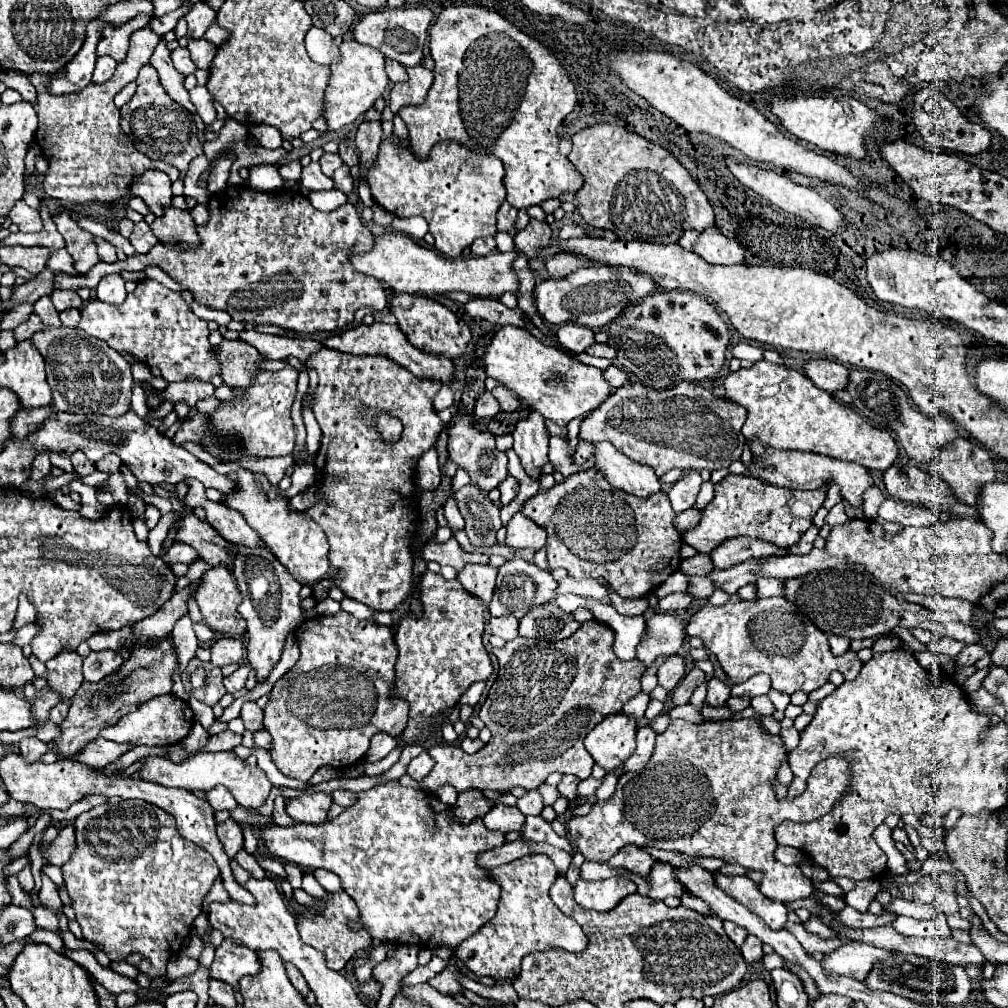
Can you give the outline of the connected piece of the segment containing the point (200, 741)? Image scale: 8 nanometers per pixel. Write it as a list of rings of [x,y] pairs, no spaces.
[[[198,722],[192,726],[192,730],[190,730],[188,738],[184,738],[184,740],[182,740],[184,748],[188,750],[188,754],[194,754],[196,750],[200,750],[206,742],[208,742],[208,734],[206,734],[206,730],[204,730]]]

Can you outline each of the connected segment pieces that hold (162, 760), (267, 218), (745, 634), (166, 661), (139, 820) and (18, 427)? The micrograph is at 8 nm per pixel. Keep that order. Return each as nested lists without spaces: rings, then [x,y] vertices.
[[[234,752],[196,754],[182,764],[174,764],[166,756],[150,756],[144,768],[140,770],[140,776],[142,780],[156,782],[168,788],[186,788],[186,790],[204,790],[204,792],[222,784],[232,792],[236,802],[244,808],[260,808],[272,790],[272,782],[268,780],[268,776],[258,766],[250,766],[246,760],[238,758]]]
[[[228,186],[226,190],[214,194],[208,202],[210,220],[206,226],[198,226],[198,234],[202,234],[202,248],[198,250],[170,250],[170,246],[162,246],[160,242],[148,254],[135,253],[125,261],[118,260],[107,264],[98,262],[90,274],[84,276],[68,276],[58,272],[58,288],[78,290],[80,286],[96,288],[100,278],[106,274],[122,271],[143,271],[147,266],[162,268],[172,280],[180,286],[188,288],[194,294],[194,300],[206,304],[216,310],[224,310],[238,322],[254,322],[254,324],[274,324],[292,332],[314,334],[314,332],[332,332],[340,330],[354,322],[354,314],[358,308],[370,308],[372,312],[380,312],[386,308],[388,298],[382,282],[360,274],[348,260],[350,252],[366,252],[374,244],[372,232],[362,226],[360,216],[352,204],[344,204],[334,212],[320,212],[312,208],[310,200],[290,188],[278,188],[274,192],[256,192],[250,186]]]
[[[780,596],[754,602],[740,600],[724,606],[706,604],[690,618],[686,634],[704,640],[704,646],[716,654],[732,684],[746,682],[750,676],[764,672],[772,678],[772,688],[784,694],[794,694],[798,690],[812,692],[826,684],[834,670],[842,672],[846,680],[854,680],[862,668],[860,658],[852,650],[834,656],[828,646],[828,636],[822,634],[810,618],[800,614],[790,600]]]
[[[172,638],[166,642],[158,642],[158,646],[146,646],[146,650],[134,650],[118,674],[110,674],[110,678],[104,678],[102,682],[84,682],[74,698],[70,700],[70,712],[66,722],[62,722],[60,730],[62,736],[52,742],[52,748],[62,758],[74,758],[78,750],[82,750],[86,744],[90,744],[100,730],[114,726],[122,716],[128,712],[134,712],[144,702],[148,702],[154,696],[170,694],[172,690],[172,674],[176,670],[176,652],[172,648]]]
[[[122,800],[118,804],[96,806],[74,820],[74,830],[76,852],[62,866],[62,876],[84,940],[100,946],[110,962],[124,962],[136,952],[142,956],[136,964],[142,974],[148,978],[166,976],[168,960],[180,952],[184,940],[192,934],[194,918],[202,912],[202,900],[220,874],[214,858],[182,838],[170,814],[146,802]]]
[[[46,406],[46,410],[18,410],[10,420],[12,436],[26,438],[26,434],[30,434],[30,430],[36,430],[50,414],[54,414],[52,406]]]

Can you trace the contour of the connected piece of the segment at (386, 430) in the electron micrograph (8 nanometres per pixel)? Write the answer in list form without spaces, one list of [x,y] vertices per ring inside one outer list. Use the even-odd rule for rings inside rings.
[[[378,414],[378,432],[386,442],[396,442],[402,434],[402,424],[398,418],[390,418],[388,414]]]

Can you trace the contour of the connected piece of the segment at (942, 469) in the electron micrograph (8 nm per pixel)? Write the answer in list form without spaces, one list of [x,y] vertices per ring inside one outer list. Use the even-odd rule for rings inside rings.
[[[958,438],[958,442],[954,442],[954,446],[946,446],[946,450],[942,450],[938,454],[936,470],[942,476],[942,480],[954,490],[956,498],[970,506],[978,506],[980,488],[986,482],[994,482],[994,460],[990,458],[990,454],[984,448],[972,444],[966,438]]]

